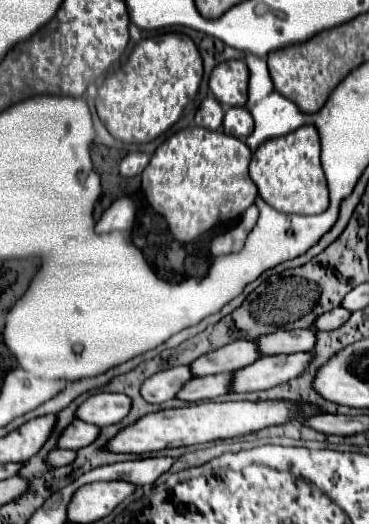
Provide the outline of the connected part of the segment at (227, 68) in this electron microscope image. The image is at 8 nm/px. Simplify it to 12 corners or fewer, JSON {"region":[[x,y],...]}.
{"region":[[243,60],[213,68],[209,88],[223,106],[245,106]]}

